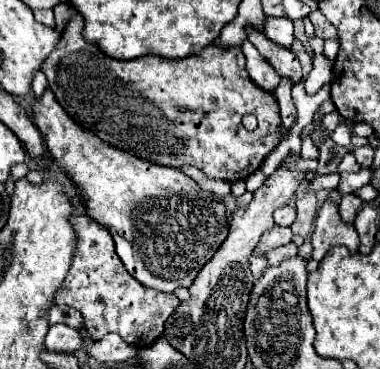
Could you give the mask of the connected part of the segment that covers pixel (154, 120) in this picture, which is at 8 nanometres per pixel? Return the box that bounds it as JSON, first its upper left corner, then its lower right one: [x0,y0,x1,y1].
[42,16,280,182]

